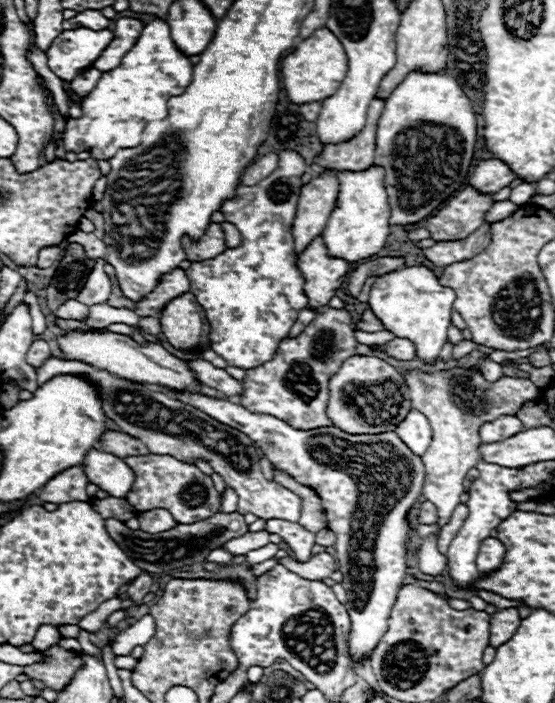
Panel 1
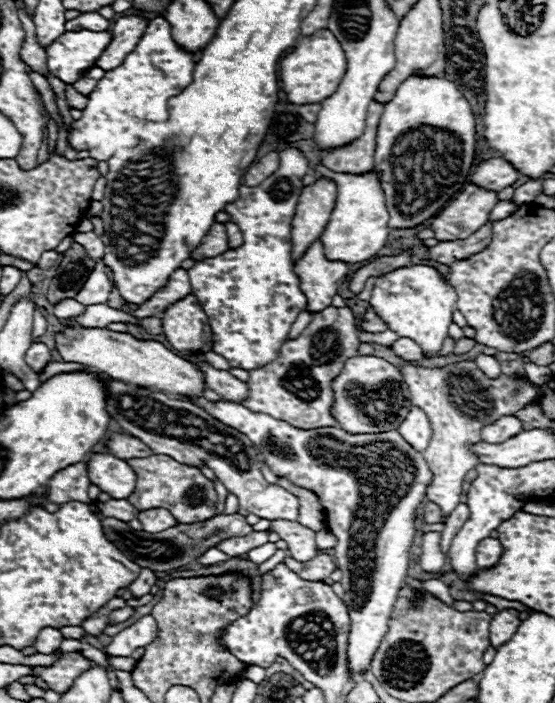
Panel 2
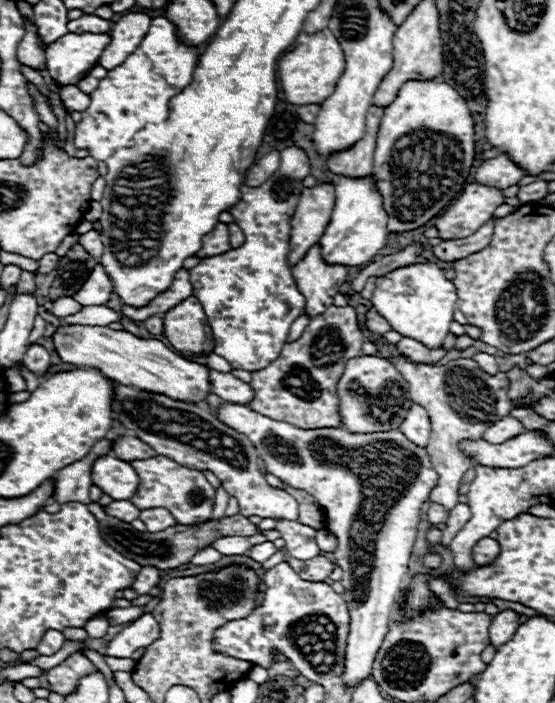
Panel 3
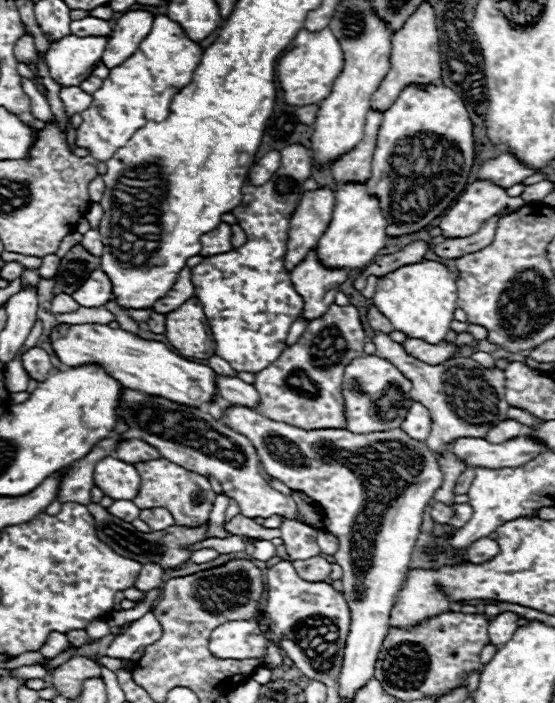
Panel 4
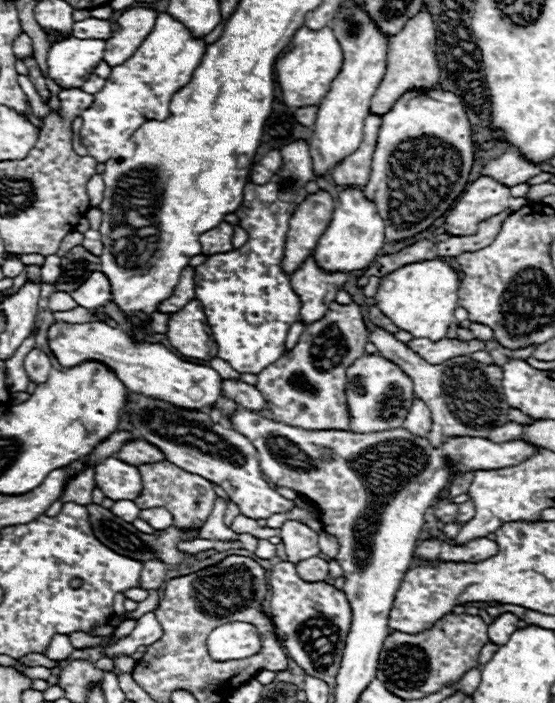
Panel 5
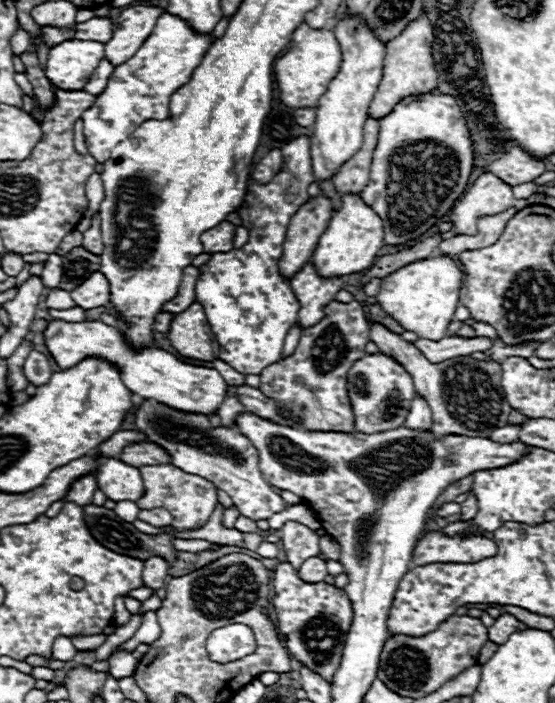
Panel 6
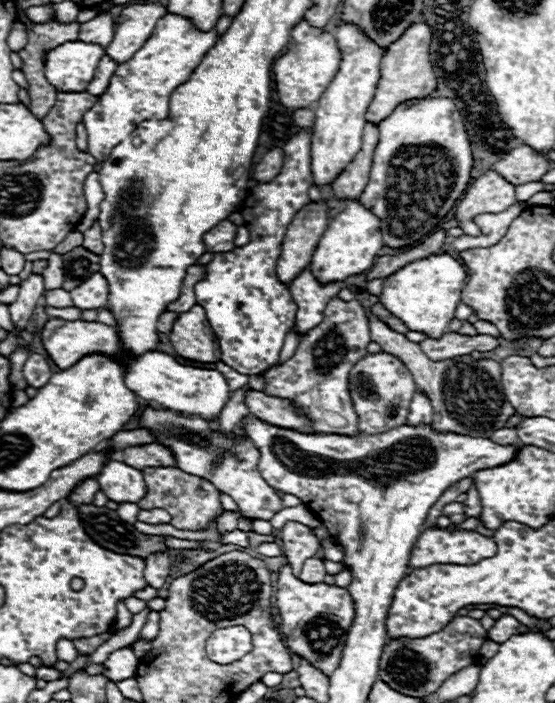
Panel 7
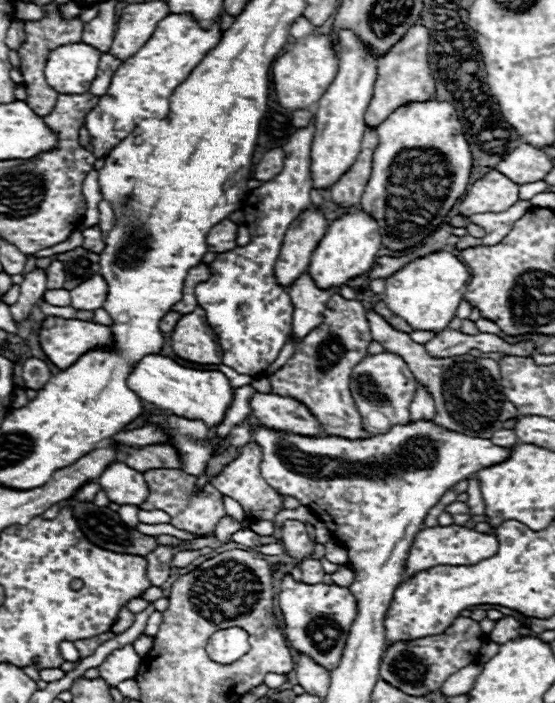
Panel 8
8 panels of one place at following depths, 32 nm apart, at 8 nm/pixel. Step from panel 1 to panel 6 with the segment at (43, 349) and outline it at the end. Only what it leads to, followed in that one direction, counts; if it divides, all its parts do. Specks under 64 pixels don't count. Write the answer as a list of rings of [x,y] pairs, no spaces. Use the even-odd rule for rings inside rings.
[[[32,350],[24,362],[24,376],[28,378],[28,382],[34,386],[42,386],[50,380],[50,374],[52,374],[52,368],[50,368],[48,358],[44,354]]]

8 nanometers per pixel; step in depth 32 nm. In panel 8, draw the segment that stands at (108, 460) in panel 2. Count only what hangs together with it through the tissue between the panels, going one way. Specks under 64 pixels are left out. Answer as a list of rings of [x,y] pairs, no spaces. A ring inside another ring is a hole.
[[[122,462],[108,466],[98,478],[98,484],[108,494],[108,498],[120,506],[124,504],[140,506],[150,494],[144,476]]]

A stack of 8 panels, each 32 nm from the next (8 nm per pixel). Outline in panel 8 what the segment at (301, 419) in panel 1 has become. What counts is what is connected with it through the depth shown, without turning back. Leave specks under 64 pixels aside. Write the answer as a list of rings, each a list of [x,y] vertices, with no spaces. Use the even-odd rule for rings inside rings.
[[[334,294],[324,310],[322,326],[314,328],[310,336],[306,336],[296,346],[290,362],[286,362],[286,366],[270,376],[272,392],[304,402],[330,436],[340,436],[346,440],[370,438],[372,434],[362,428],[362,416],[350,394],[350,372],[360,360],[368,356],[370,342],[372,334],[364,306],[358,300],[346,300],[340,294]]]

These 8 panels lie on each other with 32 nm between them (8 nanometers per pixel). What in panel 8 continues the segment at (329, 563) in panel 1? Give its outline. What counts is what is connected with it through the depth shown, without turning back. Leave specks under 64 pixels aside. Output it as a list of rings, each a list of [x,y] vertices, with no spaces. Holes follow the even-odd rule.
[[[304,560],[301,564],[301,581],[306,584],[320,584],[324,570],[318,560]]]

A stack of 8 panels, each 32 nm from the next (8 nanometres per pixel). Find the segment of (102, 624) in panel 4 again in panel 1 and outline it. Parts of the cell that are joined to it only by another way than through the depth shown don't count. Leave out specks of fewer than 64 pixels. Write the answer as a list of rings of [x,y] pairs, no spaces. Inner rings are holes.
[[[112,598],[103,602],[96,611],[84,616],[78,626],[90,633],[98,631],[107,621],[109,615],[121,608],[121,603],[122,600],[119,598]]]

